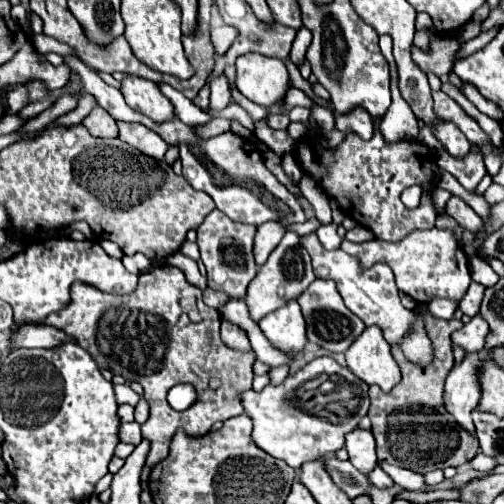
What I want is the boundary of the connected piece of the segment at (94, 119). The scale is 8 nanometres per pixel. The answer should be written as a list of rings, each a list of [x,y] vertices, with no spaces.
[[[96,106],[84,120],[82,124],[88,128],[88,132],[92,136],[100,136],[100,138],[116,138],[118,136],[118,128],[116,128],[116,120],[102,110],[100,106]]]

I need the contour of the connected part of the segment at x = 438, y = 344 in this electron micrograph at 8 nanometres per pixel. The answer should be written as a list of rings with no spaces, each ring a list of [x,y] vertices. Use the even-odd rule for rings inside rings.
[[[426,316],[426,328],[430,340],[434,342],[434,362],[426,368],[406,362],[406,358],[402,358],[402,352],[398,348],[392,348],[392,356],[398,362],[402,372],[400,384],[390,394],[382,392],[380,388],[370,388],[368,392],[372,402],[368,410],[368,418],[372,420],[372,434],[378,446],[378,462],[398,464],[414,472],[426,474],[436,468],[444,470],[446,466],[466,464],[478,452],[478,440],[466,434],[466,430],[462,430],[454,422],[454,418],[450,418],[442,402],[444,380],[448,376],[450,366],[454,364],[450,334],[454,330],[460,330],[462,326],[464,324],[458,318],[442,320],[442,318]],[[396,456],[406,456],[406,462]]]

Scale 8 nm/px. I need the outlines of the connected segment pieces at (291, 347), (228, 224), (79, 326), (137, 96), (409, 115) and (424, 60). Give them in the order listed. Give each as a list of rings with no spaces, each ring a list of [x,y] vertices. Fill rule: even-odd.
[[[296,300],[290,302],[290,306],[282,306],[282,310],[276,310],[274,314],[262,318],[258,326],[270,344],[284,354],[298,354],[308,342],[306,320]]]
[[[212,210],[204,218],[204,222],[196,228],[196,234],[198,234],[196,244],[200,248],[202,262],[208,270],[208,282],[210,282],[208,286],[212,290],[226,292],[230,298],[244,298],[246,286],[258,272],[256,264],[254,264],[254,256],[252,256],[252,242],[254,242],[256,226],[234,222],[220,210]]]
[[[156,266],[154,270],[140,274],[138,288],[130,296],[106,294],[94,286],[86,286],[84,282],[74,282],[70,292],[70,304],[66,310],[62,310],[62,314],[50,316],[50,326],[72,336],[84,350],[90,352],[100,368],[108,368],[114,374],[122,374],[128,382],[136,380],[144,386],[144,400],[150,404],[150,418],[142,424],[142,436],[152,444],[152,450],[146,458],[148,466],[154,466],[168,456],[170,442],[178,430],[184,430],[188,436],[204,436],[216,422],[244,412],[242,394],[252,386],[254,352],[242,354],[222,344],[218,312],[202,302],[202,290],[192,286],[178,268]],[[182,382],[194,382],[194,386],[198,386],[198,402],[184,412],[176,412],[168,404],[166,394],[174,384]]]
[[[128,76],[126,80],[122,80],[120,92],[124,94],[132,110],[148,116],[156,124],[172,122],[176,118],[172,102],[150,80],[144,80],[140,76]]]
[[[390,34],[380,36],[380,50],[382,50],[382,54],[389,64],[392,94],[390,108],[382,118],[382,134],[386,134],[386,138],[390,138],[390,140],[418,138],[420,120],[416,118],[410,104],[400,94],[397,67],[392,55],[392,36]]]
[[[440,38],[430,42],[430,54],[426,54],[414,46],[412,60],[418,64],[418,68],[424,74],[434,72],[436,76],[442,76],[442,74],[448,74],[448,70],[452,68],[452,60],[454,60],[458,46],[460,46],[458,39]]]

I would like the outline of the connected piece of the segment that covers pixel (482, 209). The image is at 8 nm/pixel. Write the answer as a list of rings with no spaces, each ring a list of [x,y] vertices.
[[[466,192],[462,198],[474,208],[474,212],[476,212],[480,218],[484,218],[484,220],[490,218],[490,210],[492,210],[492,206],[490,206],[482,196],[474,196],[474,194]]]

